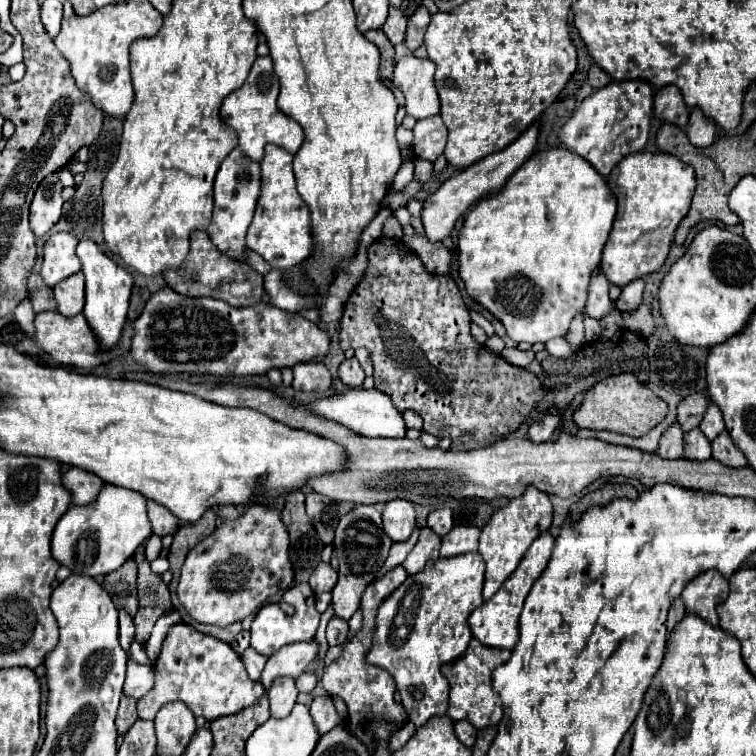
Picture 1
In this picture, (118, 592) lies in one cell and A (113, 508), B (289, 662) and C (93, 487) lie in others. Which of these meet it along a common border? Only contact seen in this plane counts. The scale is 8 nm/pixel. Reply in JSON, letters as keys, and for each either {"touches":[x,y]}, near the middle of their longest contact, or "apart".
{"A":{"touches":[119,567]},"B":"apart","C":"apart"}

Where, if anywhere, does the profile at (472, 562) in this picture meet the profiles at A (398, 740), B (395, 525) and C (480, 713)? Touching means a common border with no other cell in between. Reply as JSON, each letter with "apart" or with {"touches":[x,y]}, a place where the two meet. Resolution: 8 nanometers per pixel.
{"A":{"touches":[413,724]},"B":"apart","C":{"touches":[445,676]}}

